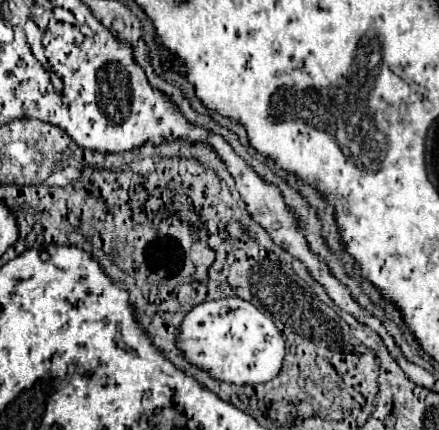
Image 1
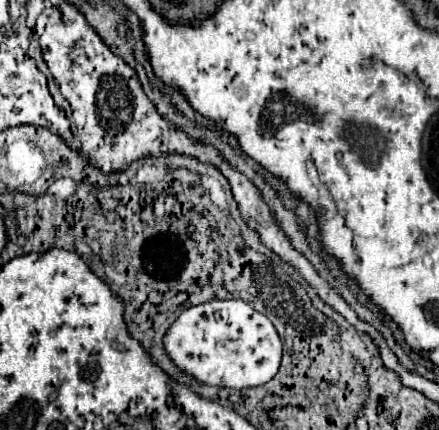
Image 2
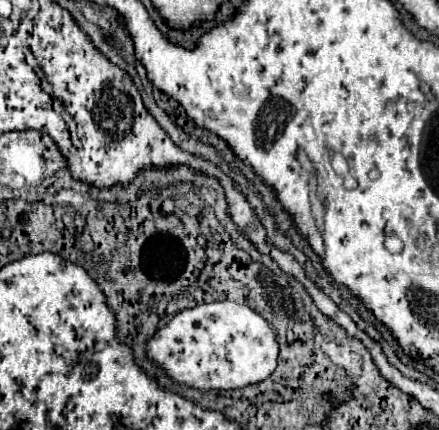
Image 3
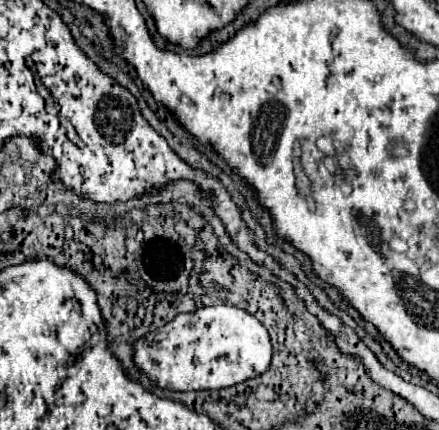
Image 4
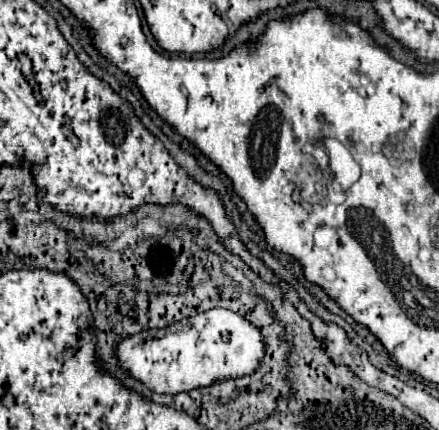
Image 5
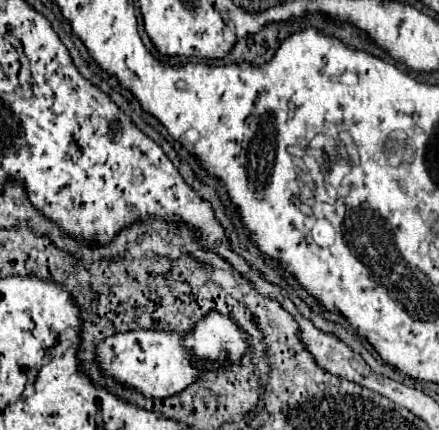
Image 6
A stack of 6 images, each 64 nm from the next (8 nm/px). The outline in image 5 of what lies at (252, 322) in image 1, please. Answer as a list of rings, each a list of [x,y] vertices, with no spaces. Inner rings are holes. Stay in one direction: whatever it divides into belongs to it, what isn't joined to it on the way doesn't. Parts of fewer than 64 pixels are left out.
[[[212,308],[178,324],[160,330],[142,330],[122,338],[114,344],[114,354],[120,368],[140,380],[148,390],[156,394],[178,394],[210,386],[216,380],[252,374],[264,356],[264,342],[260,330],[240,314],[226,308]]]

